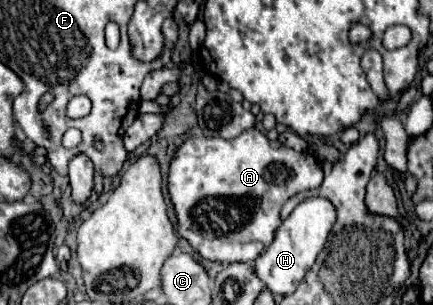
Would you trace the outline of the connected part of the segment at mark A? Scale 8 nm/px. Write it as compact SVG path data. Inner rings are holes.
M257 127L247 129L235 139L221 139L221 137L187 137L181 147L177 149L167 177L169 197L177 217L177 233L207 261L215 261L221 265L229 265L233 261L251 263L259 257L263 249L267 249L275 237L279 227L279 211L283 203L301 193L317 189L323 181L323 171L317 159L311 153L297 153L291 147L271 147L269 139L261 135ZM237 199L249 205L249 217L233 217L233 201Z

